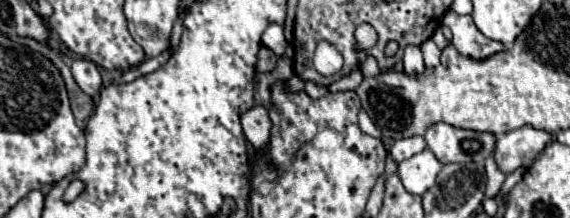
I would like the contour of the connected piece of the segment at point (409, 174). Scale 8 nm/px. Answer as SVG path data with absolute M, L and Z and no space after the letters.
M424 149L422 153L402 161L398 165L398 175L406 191L414 195L422 195L434 185L440 169L442 169L442 163L434 157L434 153L430 153L430 149Z

